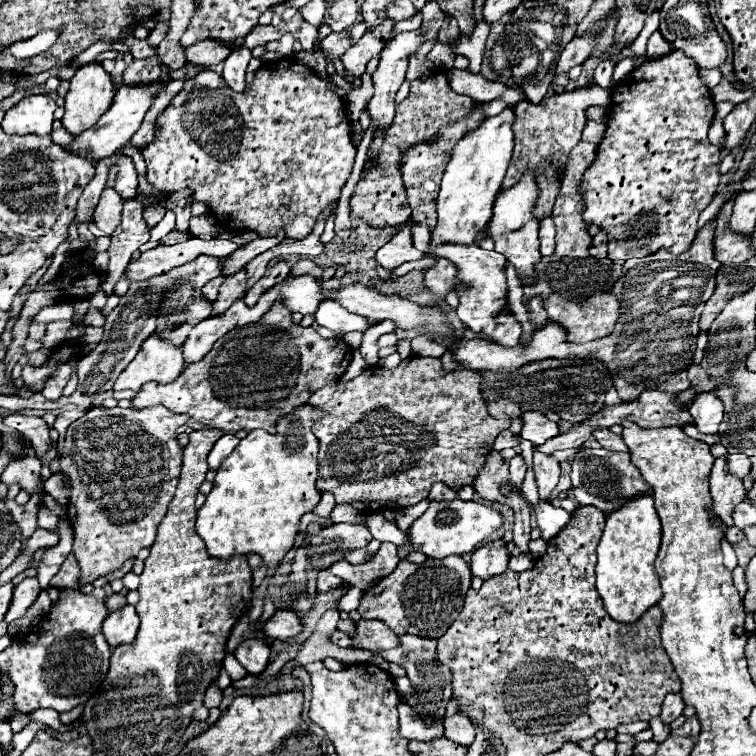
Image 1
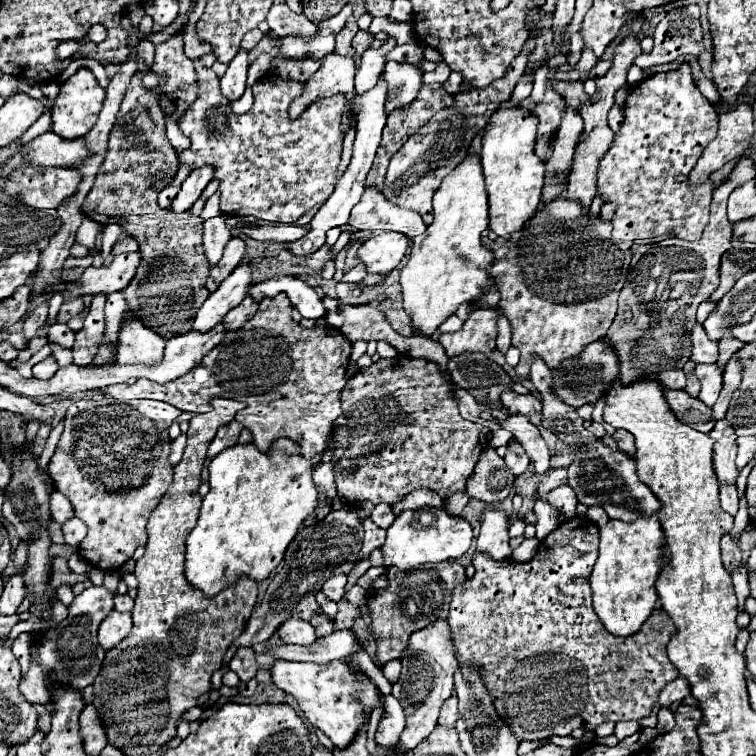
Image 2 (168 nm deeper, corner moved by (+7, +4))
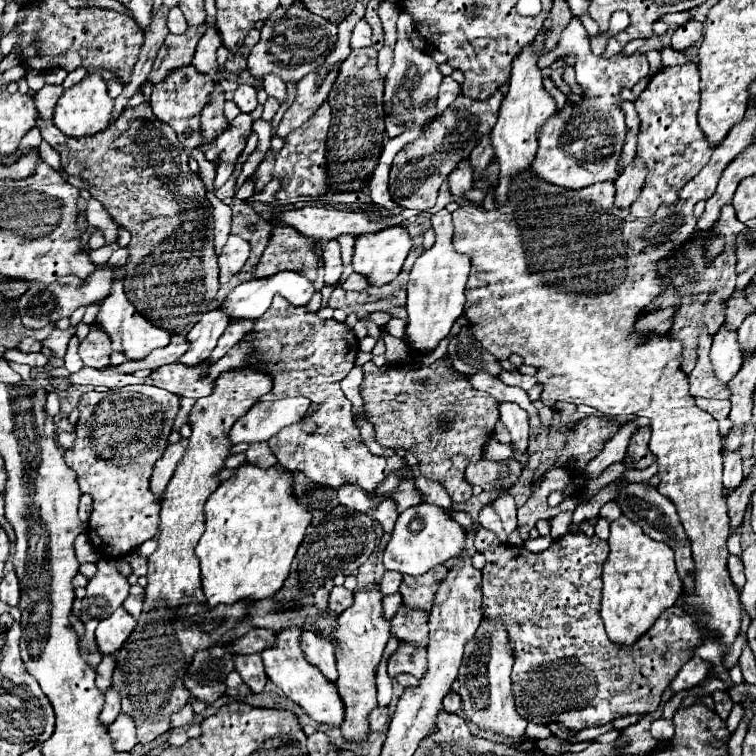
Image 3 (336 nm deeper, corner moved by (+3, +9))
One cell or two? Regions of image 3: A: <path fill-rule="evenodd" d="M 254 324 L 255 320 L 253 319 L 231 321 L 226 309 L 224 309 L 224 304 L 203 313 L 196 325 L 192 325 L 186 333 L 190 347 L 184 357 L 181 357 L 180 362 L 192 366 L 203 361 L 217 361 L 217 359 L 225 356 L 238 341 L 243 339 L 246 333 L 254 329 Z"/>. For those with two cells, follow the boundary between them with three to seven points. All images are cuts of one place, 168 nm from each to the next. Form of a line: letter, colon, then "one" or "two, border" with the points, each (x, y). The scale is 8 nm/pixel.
A: two, border (230, 320), (218, 337), (215, 346), (207, 358), (208, 360)

